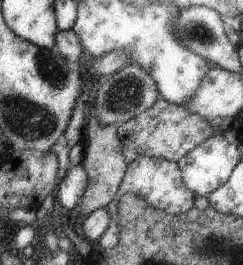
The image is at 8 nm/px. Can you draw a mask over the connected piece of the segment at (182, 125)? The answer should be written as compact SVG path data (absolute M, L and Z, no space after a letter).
M160 97L150 109L122 122L117 127L117 134L121 141L124 157L128 162L144 156L154 156L177 162L184 154L190 153L206 138L210 138L212 134L220 130L222 130L220 123L207 121L201 115L189 112L184 106L168 103Z

